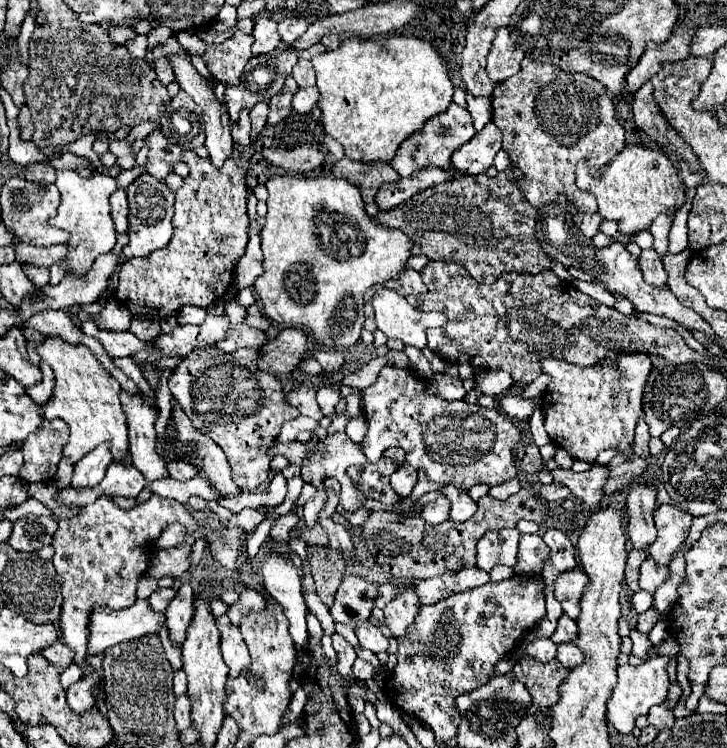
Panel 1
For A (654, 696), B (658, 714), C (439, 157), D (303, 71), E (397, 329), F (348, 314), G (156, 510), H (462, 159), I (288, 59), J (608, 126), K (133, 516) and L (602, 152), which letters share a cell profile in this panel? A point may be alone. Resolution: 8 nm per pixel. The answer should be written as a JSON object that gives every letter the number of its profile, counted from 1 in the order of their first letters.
{"A":1,"B":2,"C":3,"D":4,"E":5,"F":6,"G":7,"H":8,"I":9,"J":10,"K":7,"L":10}

